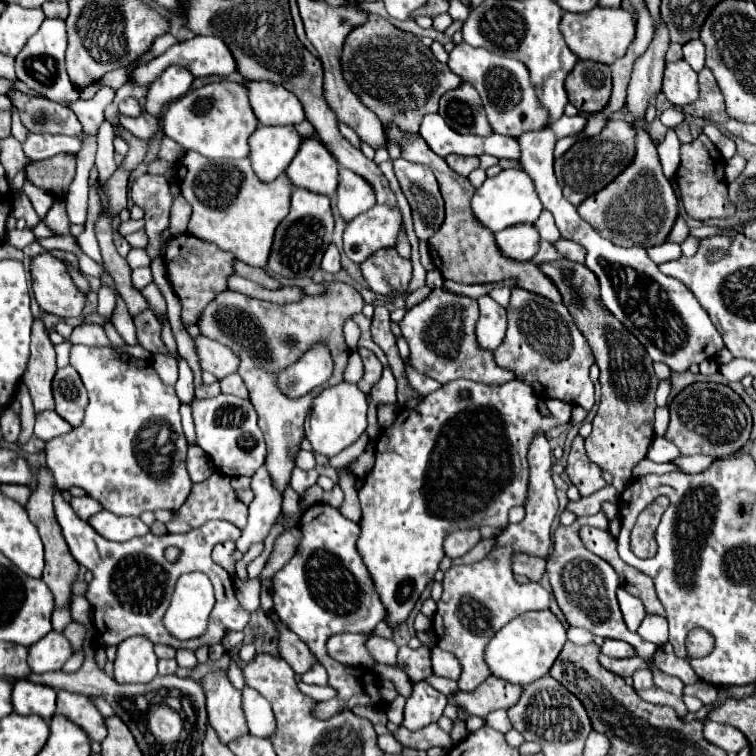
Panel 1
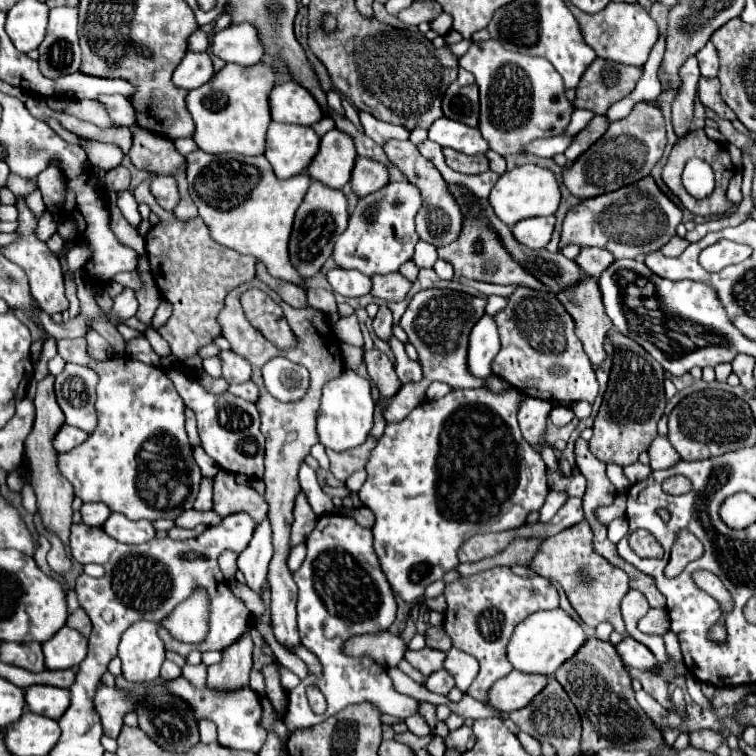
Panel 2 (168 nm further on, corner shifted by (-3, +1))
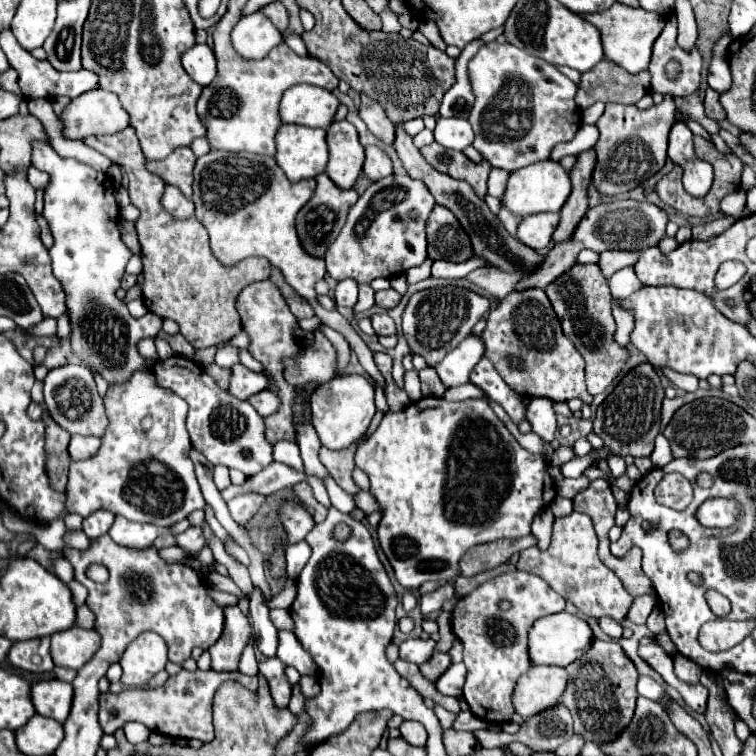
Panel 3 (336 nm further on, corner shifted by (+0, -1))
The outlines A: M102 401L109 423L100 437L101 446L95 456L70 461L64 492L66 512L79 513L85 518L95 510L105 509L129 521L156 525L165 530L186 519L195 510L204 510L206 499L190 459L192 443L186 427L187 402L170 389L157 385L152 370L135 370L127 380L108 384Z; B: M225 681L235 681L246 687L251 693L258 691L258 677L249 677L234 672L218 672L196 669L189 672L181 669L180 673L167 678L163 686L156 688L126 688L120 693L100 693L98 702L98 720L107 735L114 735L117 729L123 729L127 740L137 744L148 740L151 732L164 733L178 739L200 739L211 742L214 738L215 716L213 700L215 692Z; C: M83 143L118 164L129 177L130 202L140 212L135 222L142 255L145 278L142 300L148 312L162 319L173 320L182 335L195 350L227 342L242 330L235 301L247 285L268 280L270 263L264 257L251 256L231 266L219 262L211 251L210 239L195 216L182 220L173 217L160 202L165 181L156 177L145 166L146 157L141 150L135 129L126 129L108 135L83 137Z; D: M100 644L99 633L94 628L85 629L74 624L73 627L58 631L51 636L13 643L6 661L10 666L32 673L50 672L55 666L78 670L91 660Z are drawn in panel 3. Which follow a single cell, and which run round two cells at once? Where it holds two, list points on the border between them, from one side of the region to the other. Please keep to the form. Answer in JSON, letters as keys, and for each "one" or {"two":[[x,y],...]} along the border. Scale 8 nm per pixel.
{"A":"one","B":{"two":[[122,728],[129,721],[137,721],[152,731]]},"C":"one","D":{"two":[[50,636],[50,658],[56,665]]}}

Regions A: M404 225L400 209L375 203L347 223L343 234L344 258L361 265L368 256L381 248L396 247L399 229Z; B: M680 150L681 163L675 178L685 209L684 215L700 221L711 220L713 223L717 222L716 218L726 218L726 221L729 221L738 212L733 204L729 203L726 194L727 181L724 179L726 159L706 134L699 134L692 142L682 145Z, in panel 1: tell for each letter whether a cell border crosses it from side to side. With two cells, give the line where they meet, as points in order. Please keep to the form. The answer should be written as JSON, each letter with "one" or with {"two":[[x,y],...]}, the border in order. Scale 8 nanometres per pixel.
{"A":"one","B":"one"}

